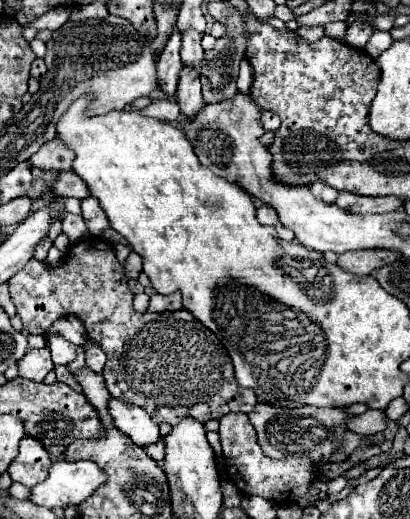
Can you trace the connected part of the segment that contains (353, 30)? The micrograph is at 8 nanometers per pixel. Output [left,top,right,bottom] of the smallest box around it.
[344,22,372,48]

